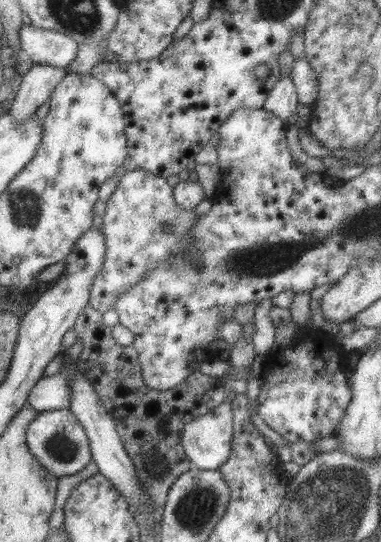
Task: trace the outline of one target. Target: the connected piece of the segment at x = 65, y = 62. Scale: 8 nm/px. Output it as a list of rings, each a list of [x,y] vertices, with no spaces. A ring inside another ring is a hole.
[[[30,24],[21,25],[18,38],[22,53],[32,64],[43,64],[52,67],[53,71],[59,68],[67,70],[79,49],[77,41],[71,37]]]

